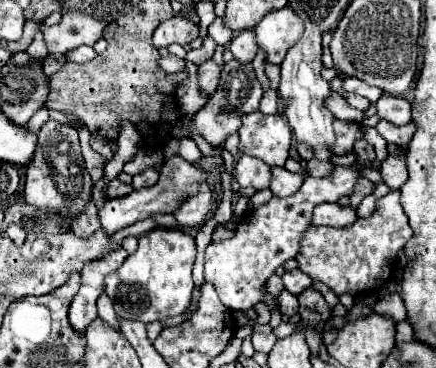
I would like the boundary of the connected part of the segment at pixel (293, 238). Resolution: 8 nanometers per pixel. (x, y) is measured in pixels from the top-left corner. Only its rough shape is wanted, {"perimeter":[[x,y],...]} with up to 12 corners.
{"perimeter":[[333,167],[295,195],[245,211],[205,249],[205,281],[231,311],[263,303],[297,255],[313,207],[349,195],[359,173]]}

